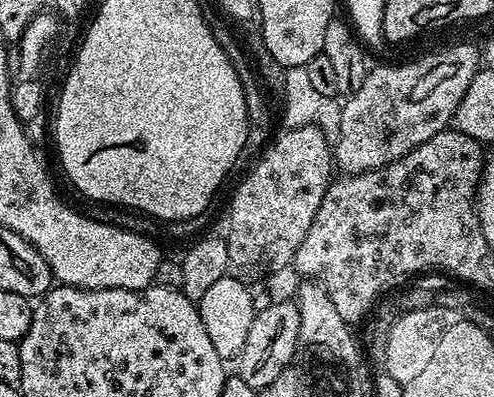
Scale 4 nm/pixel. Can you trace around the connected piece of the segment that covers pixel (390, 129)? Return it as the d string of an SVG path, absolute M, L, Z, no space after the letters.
M419 63L413 68L377 66L377 76L367 74L369 84L341 104L341 125L335 140L335 164L342 173L366 172L398 160L427 138L446 131L456 110L429 110L419 104Z

